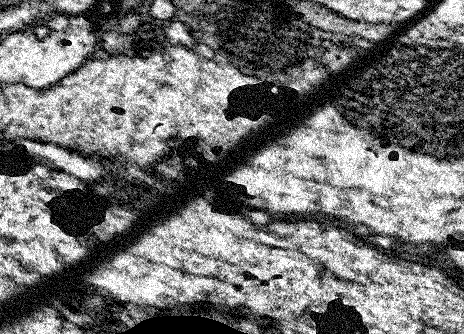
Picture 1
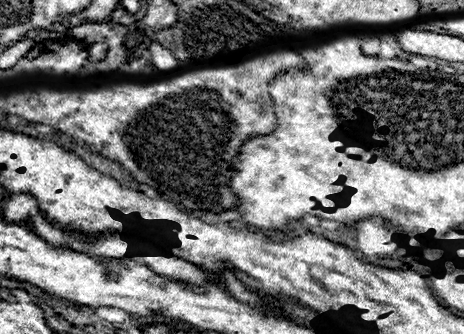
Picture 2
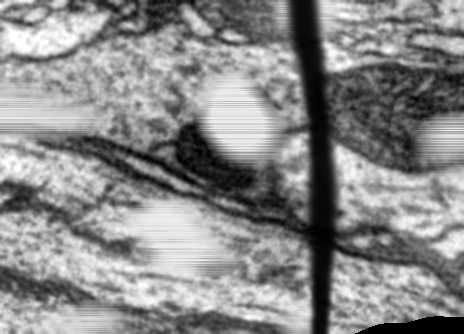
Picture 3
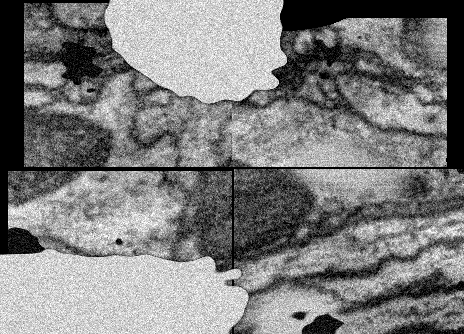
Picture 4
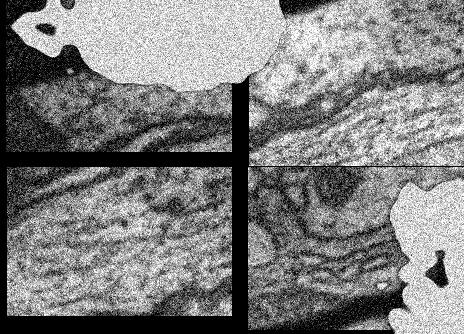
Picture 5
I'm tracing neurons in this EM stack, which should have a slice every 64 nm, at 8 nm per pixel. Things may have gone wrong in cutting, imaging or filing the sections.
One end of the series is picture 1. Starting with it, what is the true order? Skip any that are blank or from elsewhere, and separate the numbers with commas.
1, 5, 3, 2, 4

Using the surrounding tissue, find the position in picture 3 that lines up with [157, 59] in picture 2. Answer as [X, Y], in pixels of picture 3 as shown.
[192, 27]

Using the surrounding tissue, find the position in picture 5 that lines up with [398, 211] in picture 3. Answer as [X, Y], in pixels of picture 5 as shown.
[284, 64]

